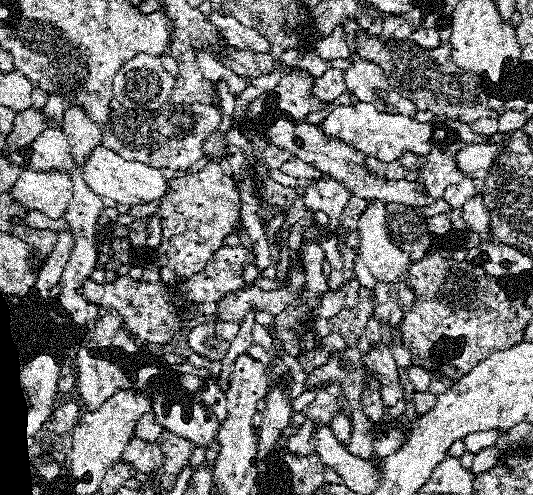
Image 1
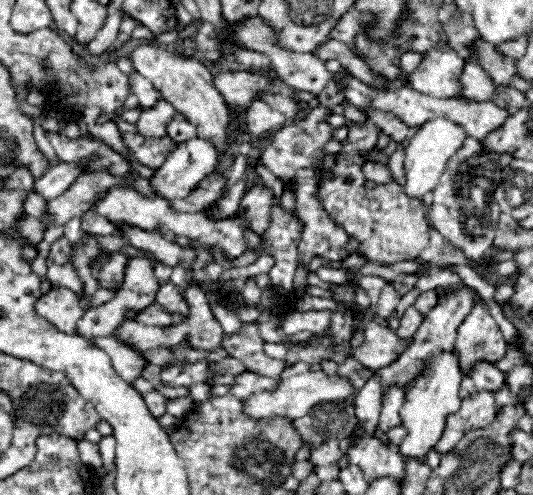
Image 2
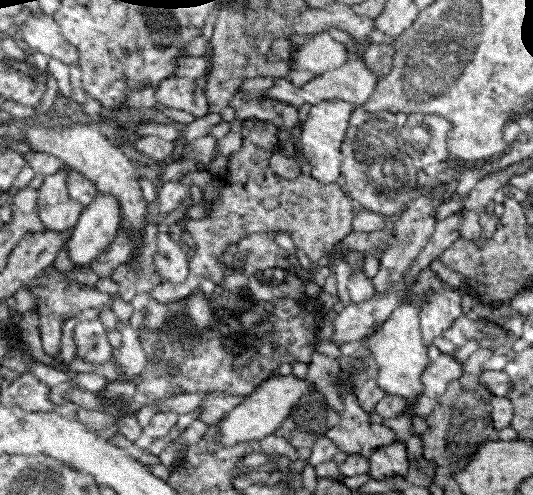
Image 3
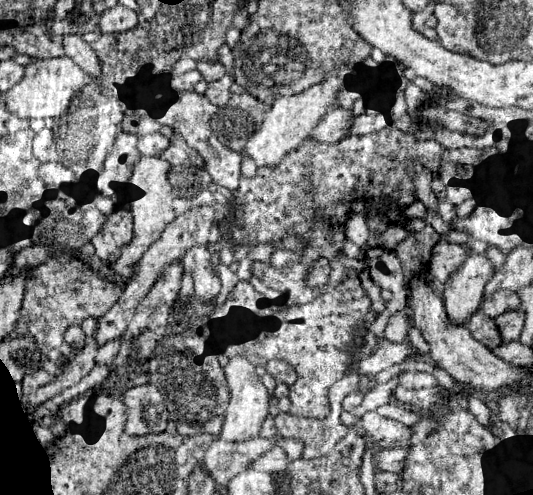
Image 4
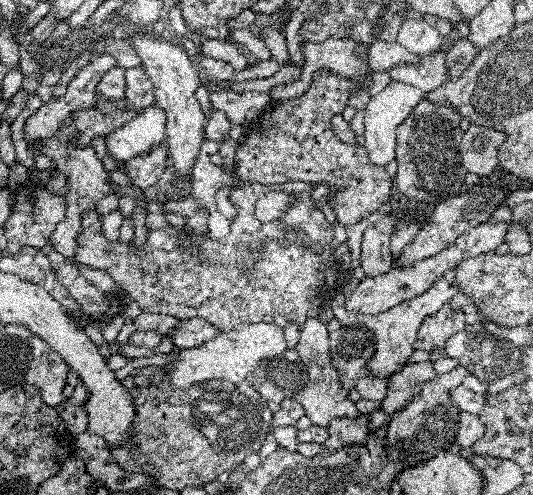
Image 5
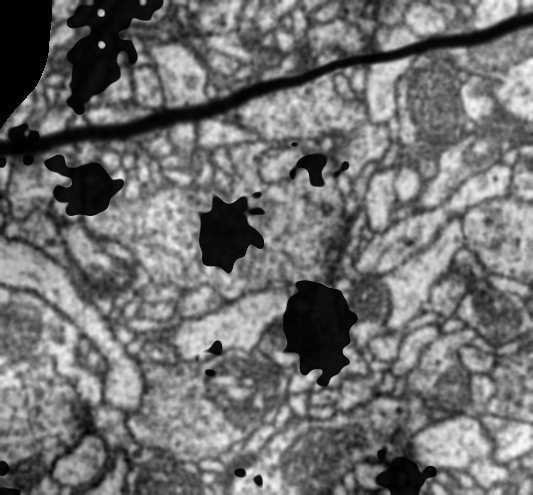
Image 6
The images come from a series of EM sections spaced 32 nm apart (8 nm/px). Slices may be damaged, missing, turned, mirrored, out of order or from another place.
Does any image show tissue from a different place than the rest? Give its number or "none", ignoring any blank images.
none

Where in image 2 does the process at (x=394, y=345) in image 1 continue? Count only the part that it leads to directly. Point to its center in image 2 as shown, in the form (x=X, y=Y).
(x=199, y=392)

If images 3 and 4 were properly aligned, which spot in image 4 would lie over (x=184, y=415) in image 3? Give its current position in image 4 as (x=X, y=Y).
(x=359, y=115)

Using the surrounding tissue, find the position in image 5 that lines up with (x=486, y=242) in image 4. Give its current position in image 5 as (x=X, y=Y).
(x=103, y=167)

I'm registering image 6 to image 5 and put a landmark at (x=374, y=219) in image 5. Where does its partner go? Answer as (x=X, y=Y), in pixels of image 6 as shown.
(x=378, y=173)

